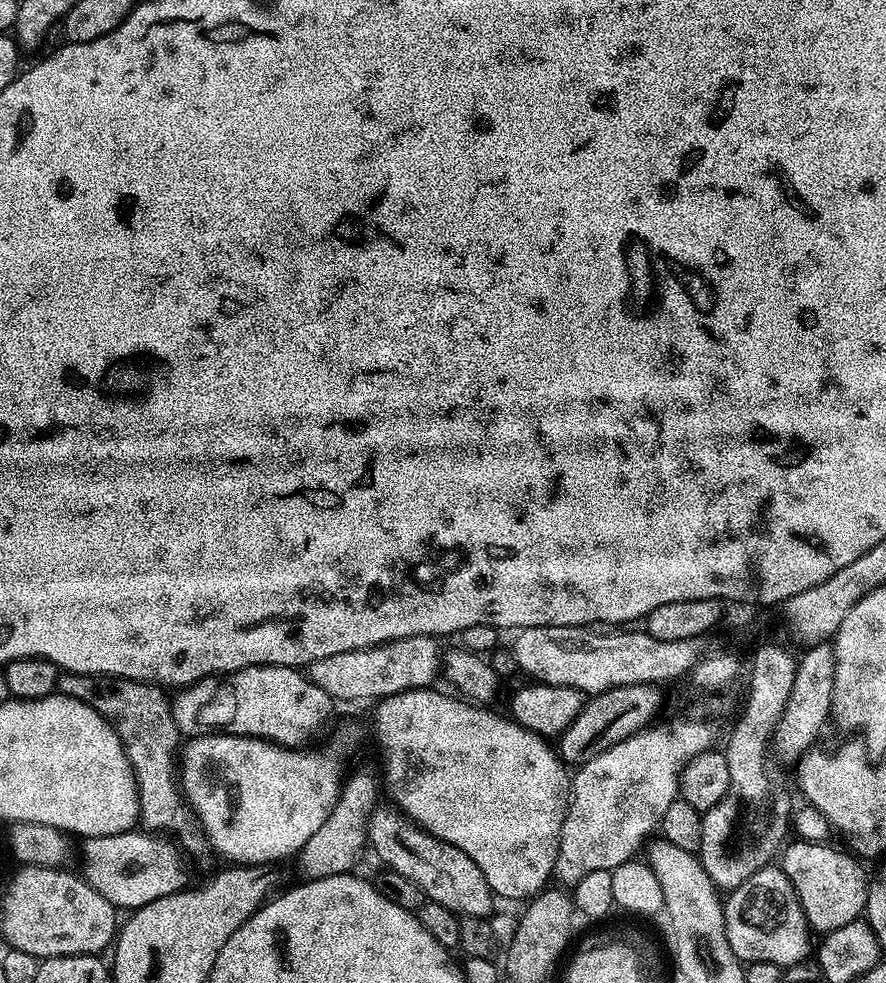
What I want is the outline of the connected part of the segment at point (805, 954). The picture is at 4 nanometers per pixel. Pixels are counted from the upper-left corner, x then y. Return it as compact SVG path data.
M779 866L758 870L750 874L742 886L731 889L724 904L724 921L730 950L734 950L741 962L770 962L787 966L809 959L813 937L808 919L790 878L786 878Z

